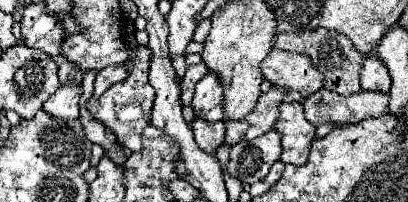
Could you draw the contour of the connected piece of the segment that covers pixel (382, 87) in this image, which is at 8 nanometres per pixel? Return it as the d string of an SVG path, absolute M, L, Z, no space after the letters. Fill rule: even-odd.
M367 57L361 69L361 89L389 93L389 87L391 87L391 77L387 67L377 57Z

